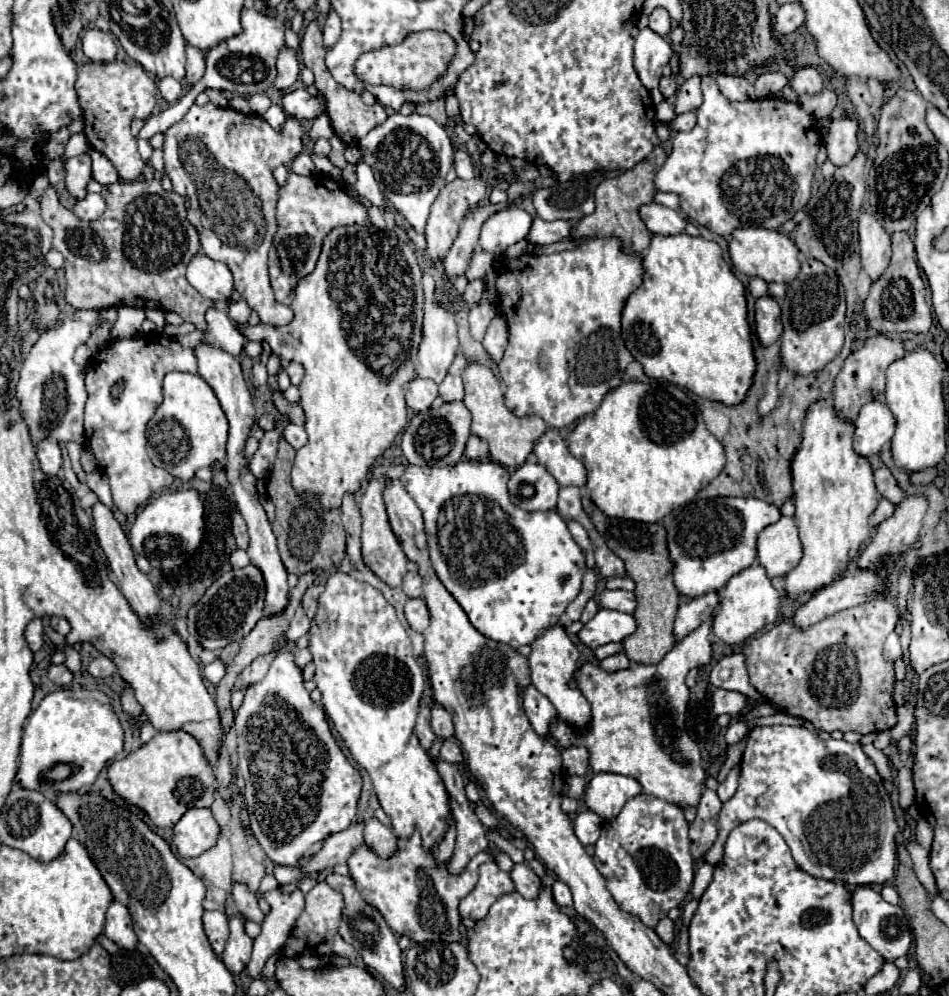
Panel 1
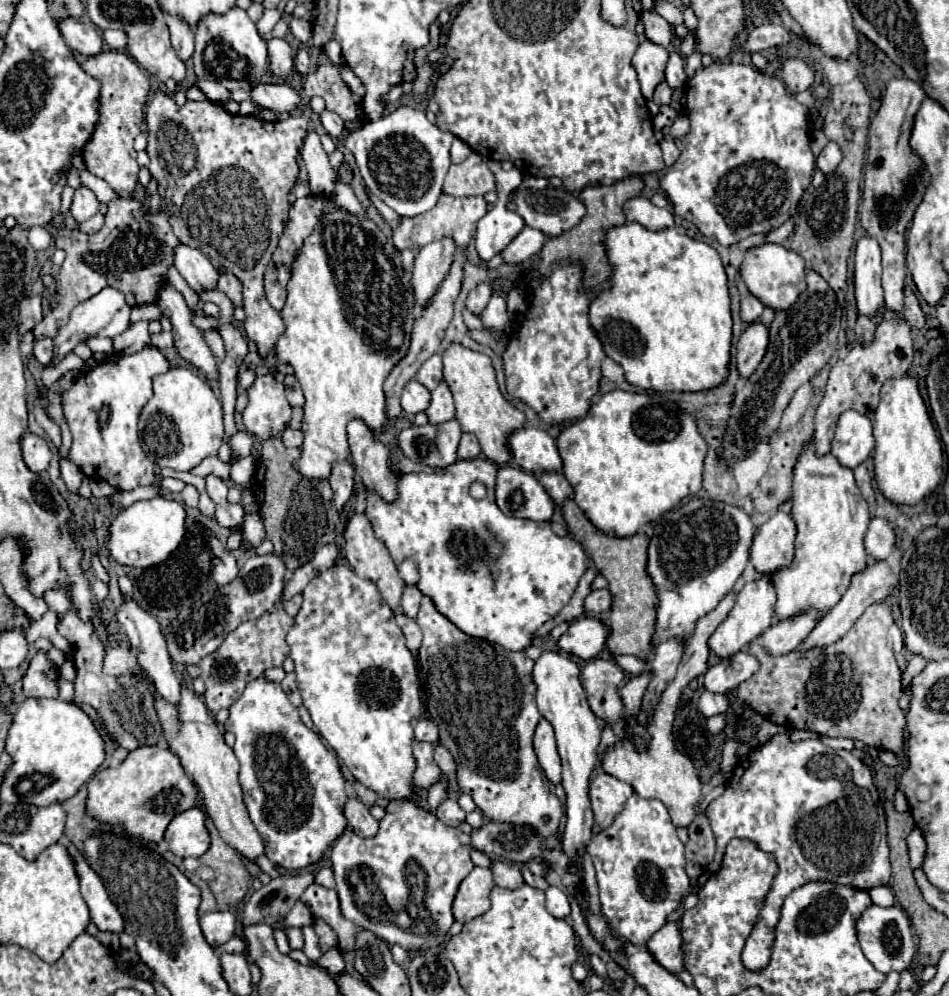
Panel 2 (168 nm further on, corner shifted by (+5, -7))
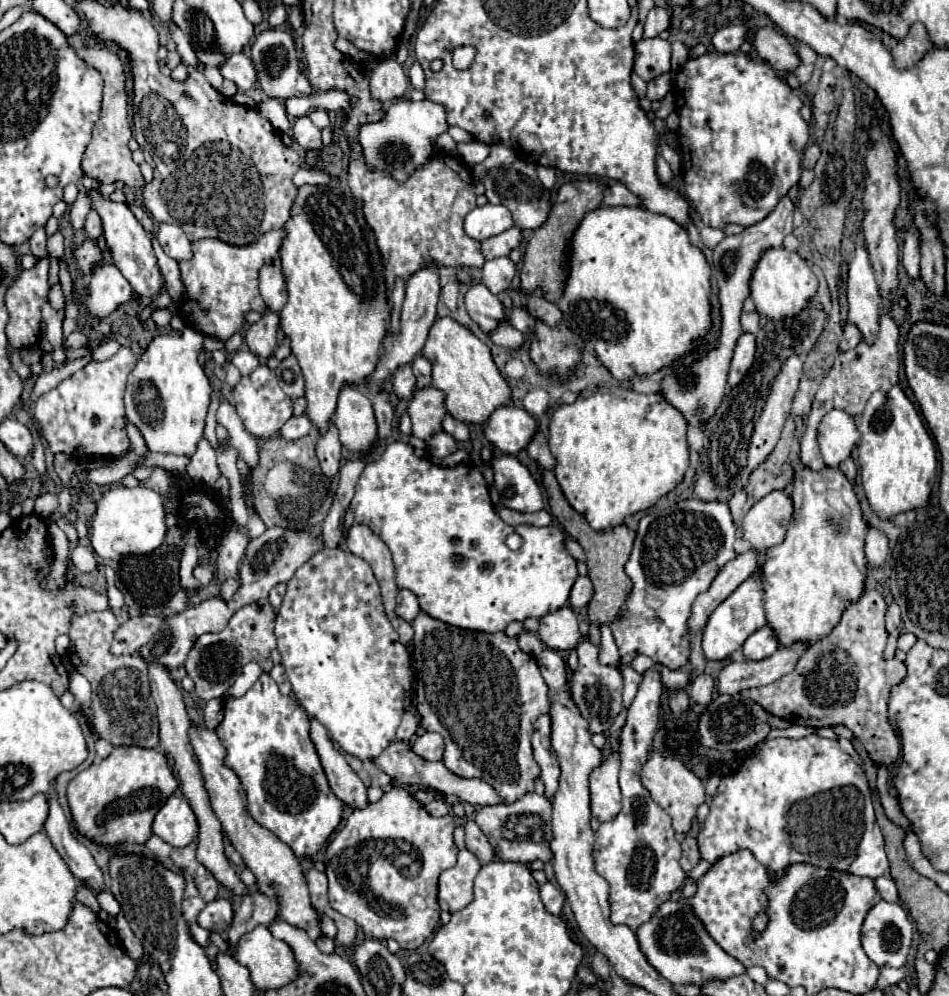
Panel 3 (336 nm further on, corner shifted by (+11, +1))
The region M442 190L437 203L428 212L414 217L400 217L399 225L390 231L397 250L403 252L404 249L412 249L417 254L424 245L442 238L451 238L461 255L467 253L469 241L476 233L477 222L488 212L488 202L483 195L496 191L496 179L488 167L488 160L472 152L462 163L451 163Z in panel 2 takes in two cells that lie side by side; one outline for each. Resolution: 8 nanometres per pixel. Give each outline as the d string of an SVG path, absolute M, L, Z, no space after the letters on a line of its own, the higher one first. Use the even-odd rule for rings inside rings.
M472 152L462 163L450 164L442 190L457 197L483 196L496 191L496 179L488 167L488 160Z
M442 191L437 203L428 212L414 217L400 217L399 225L390 231L393 245L400 252L412 249L417 254L424 245L442 238L451 238L463 255L467 253L469 241L474 238L477 222L488 212L487 204L482 195L457 197Z

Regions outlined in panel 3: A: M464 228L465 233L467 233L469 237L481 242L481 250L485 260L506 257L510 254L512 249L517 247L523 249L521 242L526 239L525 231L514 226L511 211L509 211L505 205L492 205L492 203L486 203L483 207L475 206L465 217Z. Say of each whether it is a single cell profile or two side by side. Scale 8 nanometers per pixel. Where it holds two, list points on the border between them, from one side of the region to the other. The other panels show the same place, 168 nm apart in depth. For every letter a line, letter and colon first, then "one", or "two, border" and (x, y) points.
A: two, border (513, 226), (489, 236), (481, 242)

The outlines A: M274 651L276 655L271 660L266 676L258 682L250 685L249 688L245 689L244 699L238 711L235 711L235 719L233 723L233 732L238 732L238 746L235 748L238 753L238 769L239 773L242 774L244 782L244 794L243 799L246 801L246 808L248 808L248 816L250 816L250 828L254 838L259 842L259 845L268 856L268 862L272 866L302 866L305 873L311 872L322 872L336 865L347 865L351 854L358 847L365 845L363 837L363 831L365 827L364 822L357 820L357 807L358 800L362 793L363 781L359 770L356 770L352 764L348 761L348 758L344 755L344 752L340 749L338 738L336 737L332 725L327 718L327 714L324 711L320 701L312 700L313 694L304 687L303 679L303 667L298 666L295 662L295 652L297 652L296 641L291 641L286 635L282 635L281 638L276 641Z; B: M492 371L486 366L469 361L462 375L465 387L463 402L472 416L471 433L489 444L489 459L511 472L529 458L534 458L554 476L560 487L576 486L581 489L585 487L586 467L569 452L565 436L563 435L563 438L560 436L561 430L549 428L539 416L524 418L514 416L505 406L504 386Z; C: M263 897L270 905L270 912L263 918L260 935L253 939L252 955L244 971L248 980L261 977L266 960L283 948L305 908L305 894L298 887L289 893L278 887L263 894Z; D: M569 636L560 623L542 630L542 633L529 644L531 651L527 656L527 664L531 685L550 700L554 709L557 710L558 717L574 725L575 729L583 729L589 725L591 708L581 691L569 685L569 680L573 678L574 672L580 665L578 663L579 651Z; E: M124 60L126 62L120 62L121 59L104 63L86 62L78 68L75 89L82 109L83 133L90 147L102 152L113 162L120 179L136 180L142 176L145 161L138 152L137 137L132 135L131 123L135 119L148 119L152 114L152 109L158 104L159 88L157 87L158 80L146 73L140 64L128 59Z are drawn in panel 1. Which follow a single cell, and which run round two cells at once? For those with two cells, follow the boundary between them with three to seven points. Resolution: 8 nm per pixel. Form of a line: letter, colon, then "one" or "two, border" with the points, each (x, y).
A: two, border (358, 821), (340, 831), (332, 833), (323, 842), (322, 847), (301, 865)
B: two, border (549, 429), (534, 443), (532, 457)
C: one
D: one
E: one

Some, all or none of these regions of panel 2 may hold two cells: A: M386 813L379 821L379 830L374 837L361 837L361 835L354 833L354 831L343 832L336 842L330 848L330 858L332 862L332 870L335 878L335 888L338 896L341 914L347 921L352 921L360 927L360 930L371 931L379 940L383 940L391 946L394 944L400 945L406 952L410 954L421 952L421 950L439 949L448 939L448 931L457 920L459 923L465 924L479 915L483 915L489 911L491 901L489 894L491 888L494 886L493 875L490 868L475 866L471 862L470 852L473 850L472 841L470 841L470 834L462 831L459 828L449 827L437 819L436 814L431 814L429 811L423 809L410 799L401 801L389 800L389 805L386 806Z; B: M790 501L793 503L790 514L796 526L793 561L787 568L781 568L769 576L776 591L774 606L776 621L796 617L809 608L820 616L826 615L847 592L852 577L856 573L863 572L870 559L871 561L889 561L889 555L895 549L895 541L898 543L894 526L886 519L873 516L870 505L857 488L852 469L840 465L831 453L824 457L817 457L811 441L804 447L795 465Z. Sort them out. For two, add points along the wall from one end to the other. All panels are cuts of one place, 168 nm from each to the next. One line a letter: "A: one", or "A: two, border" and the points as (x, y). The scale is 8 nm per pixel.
A: two, border (475, 866), (460, 881), (456, 888), (451, 904), (451, 912), (456, 919)
B: two, border (873, 516), (869, 520), (863, 537), (863, 546), (869, 559)

